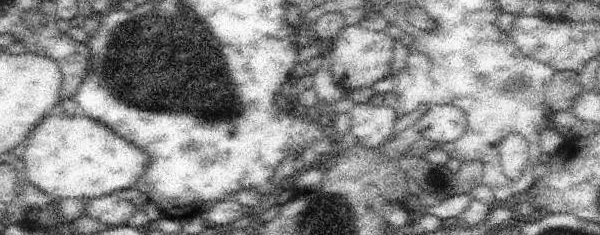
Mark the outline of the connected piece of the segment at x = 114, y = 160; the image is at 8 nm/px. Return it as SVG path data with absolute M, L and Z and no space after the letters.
M61 110L37 123L21 146L26 181L56 201L74 197L91 200L134 188L149 167L149 155L113 133L110 126L89 116L70 117Z

